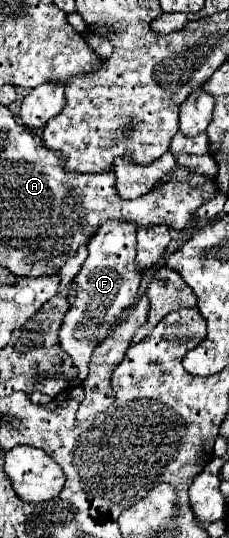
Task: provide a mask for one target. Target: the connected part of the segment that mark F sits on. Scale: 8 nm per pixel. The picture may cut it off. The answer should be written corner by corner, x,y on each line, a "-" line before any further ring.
104,221
96,237
90,239
88,251
90,255
74,279
78,291
70,295
70,309
60,327
60,345
78,369
72,383
88,377
92,349
108,335
108,329
120,321
122,311
136,303
142,281
140,269
136,269
136,225
128,225
128,221

